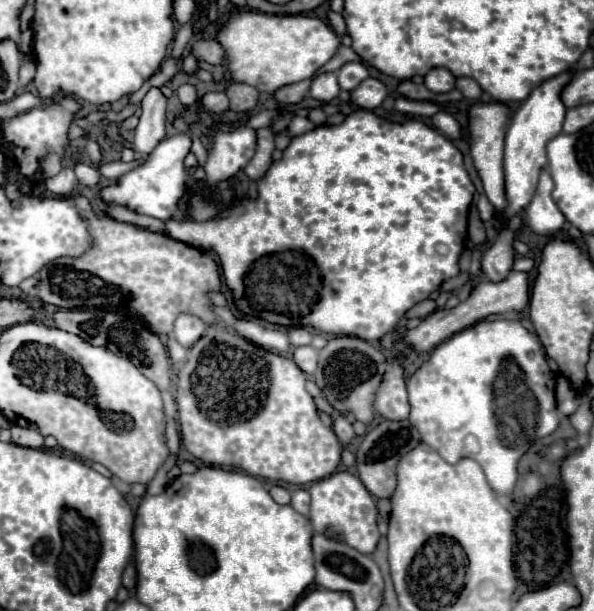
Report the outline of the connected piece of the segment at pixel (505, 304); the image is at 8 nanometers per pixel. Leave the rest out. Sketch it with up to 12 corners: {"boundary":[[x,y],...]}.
{"boundary":[[528,275],[478,283],[464,303],[438,309],[404,341],[432,351],[488,315],[528,303]]}

